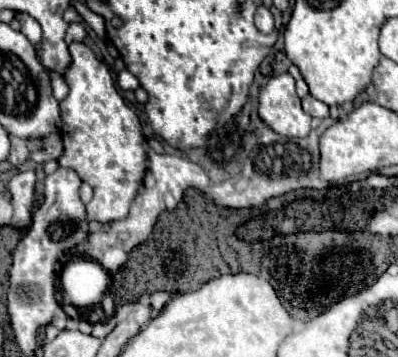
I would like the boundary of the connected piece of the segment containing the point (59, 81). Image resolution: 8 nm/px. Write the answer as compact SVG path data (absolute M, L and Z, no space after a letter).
M47 70L47 74L49 74L49 78L51 78L53 96L55 96L57 100L63 100L63 98L67 96L67 92L69 92L69 88L67 88L65 80L63 80L63 78L59 76L59 72L55 72L55 70Z

